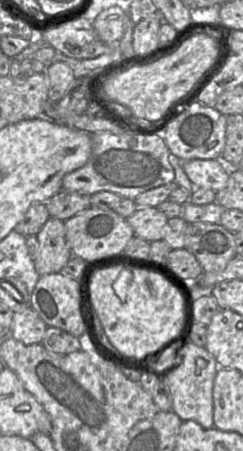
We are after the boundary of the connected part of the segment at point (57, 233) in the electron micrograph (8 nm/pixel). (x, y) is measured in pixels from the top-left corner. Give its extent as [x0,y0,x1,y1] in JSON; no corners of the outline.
[34,217,73,276]

